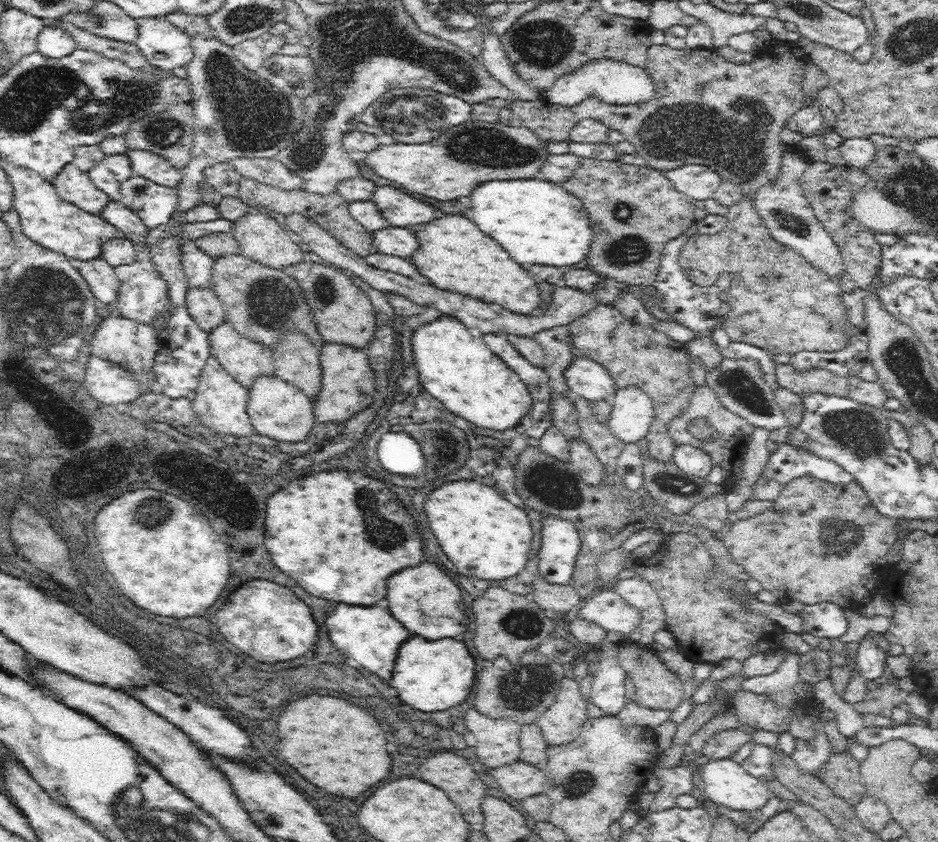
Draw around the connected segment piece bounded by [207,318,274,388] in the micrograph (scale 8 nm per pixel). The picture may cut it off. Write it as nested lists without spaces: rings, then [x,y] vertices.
[[[227,318],[222,319],[207,332],[207,340],[210,355],[214,355],[222,368],[244,387],[248,388],[251,380],[258,374],[274,374],[271,347],[239,333]]]

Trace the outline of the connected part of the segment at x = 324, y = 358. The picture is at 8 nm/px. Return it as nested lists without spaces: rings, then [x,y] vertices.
[[[325,341],[319,347],[319,389],[313,402],[312,416],[315,423],[346,420],[363,409],[374,396],[373,378],[362,348]]]

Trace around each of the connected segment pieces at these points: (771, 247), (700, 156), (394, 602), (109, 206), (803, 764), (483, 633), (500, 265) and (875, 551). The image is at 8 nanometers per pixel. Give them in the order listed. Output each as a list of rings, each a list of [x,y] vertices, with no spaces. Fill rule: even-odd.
[[[747,196],[729,206],[726,217],[726,226],[718,235],[687,235],[679,263],[683,273],[699,285],[715,286],[724,274],[730,274],[730,287],[725,291],[731,309],[727,316],[721,317],[720,325],[726,329],[731,340],[753,344],[771,355],[794,354],[800,351],[830,352],[843,347],[847,328],[843,307],[837,299],[837,294],[841,292],[839,277],[822,271],[797,251],[790,250],[774,240],[753,211]]]
[[[788,43],[786,50],[774,50],[772,56],[763,56],[758,58],[750,64],[738,64],[728,61],[727,59],[722,59],[720,54],[717,53],[715,48],[706,48],[706,47],[696,47],[693,49],[674,49],[669,45],[664,44],[650,44],[647,48],[645,69],[646,72],[654,79],[656,83],[656,98],[649,100],[649,102],[641,104],[632,104],[632,105],[618,105],[618,104],[609,104],[603,102],[595,97],[589,97],[584,100],[581,100],[579,104],[574,106],[562,106],[560,104],[555,104],[550,102],[548,98],[540,97],[536,101],[512,101],[508,108],[512,109],[511,126],[527,129],[532,132],[532,135],[538,139],[540,142],[548,144],[550,142],[565,142],[569,139],[570,130],[584,118],[598,118],[603,124],[606,124],[611,130],[618,131],[624,137],[624,141],[629,141],[635,147],[637,154],[642,156],[646,162],[648,162],[649,167],[652,167],[654,170],[670,170],[670,168],[678,168],[680,166],[688,164],[702,164],[714,168],[723,179],[730,179],[730,181],[741,184],[742,189],[744,189],[744,194],[748,194],[752,189],[755,189],[757,186],[760,186],[762,183],[772,182],[778,172],[780,171],[785,146],[781,142],[779,134],[784,126],[787,124],[788,120],[794,116],[796,110],[804,104],[807,99],[803,95],[801,90],[801,78],[802,78],[802,67],[808,61],[808,56],[804,52],[804,49],[800,46],[795,46],[794,43]]]
[[[420,562],[416,566],[406,566],[386,578],[386,600],[390,614],[404,624],[406,630],[424,636],[428,640],[438,640],[444,636],[456,636],[466,630],[468,618],[458,608],[458,588],[454,582],[432,562]]]
[[[106,201],[106,204],[103,204],[99,210],[99,215],[106,220],[106,222],[118,228],[119,231],[128,233],[129,238],[137,237],[137,239],[132,239],[132,242],[140,242],[140,238],[142,238],[147,228],[142,222],[142,219],[136,216],[134,212],[125,204],[122,204],[121,201]]]
[[[820,728],[818,732],[815,732],[813,739],[793,736],[793,749],[790,755],[804,771],[813,772],[818,765],[824,762],[828,751],[828,737],[826,738],[824,728]]]
[[[486,588],[480,598],[474,600],[474,646],[486,660],[494,660],[498,654],[515,663],[526,650],[536,650],[542,640],[551,638],[554,632],[553,620],[546,617],[545,609],[528,596],[515,594],[506,588]]]
[[[442,213],[442,216],[417,224],[412,229],[418,246],[407,258],[414,270],[425,276],[430,284],[492,301],[519,313],[538,308],[537,279],[528,274],[525,266],[516,264],[494,240],[474,228],[466,216]]]
[[[800,477],[781,487],[772,508],[737,520],[724,531],[722,540],[730,559],[780,601],[800,600],[805,605],[826,602],[858,610],[864,598],[874,595],[878,572],[887,563],[889,548],[895,542],[895,519],[880,512],[855,481],[845,485],[828,478]]]

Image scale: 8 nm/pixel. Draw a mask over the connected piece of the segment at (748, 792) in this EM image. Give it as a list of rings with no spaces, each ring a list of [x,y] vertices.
[[[729,757],[710,759],[699,772],[708,798],[737,811],[762,808],[773,796],[763,779],[752,776]]]

